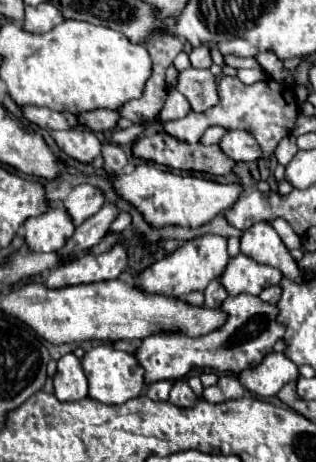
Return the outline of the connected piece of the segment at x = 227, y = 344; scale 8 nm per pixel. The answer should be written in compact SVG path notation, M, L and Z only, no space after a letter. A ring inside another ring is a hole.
M229 295L223 305L223 311L229 313L227 323L209 335L191 339L181 333L161 333L161 335L151 335L143 339L143 345L135 353L139 363L145 369L145 383L153 381L177 381L183 379L191 369L209 369L209 371L219 371L219 373L233 373L239 375L251 365L259 365L267 353L271 353L273 345L283 337L285 327L283 323L277 321L279 307L271 303L263 303L259 297L253 295Z

